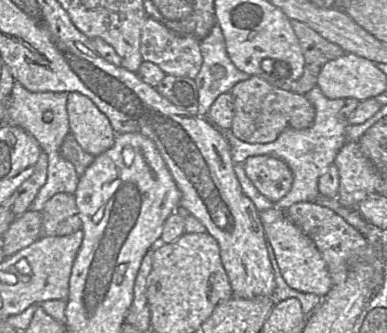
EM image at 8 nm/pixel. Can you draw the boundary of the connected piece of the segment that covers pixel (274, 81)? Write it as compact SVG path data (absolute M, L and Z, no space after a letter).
M291 20L291 26L304 56L302 76L297 80L291 80L288 76L286 78L271 76L268 64L276 61L270 59L265 59L261 63L261 68L267 73L264 80L271 85L291 93L305 95L317 86L322 67L327 62L343 56L345 52L340 46L324 39L316 31L300 21Z

